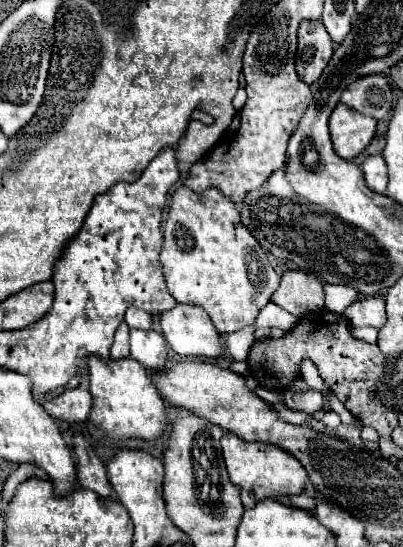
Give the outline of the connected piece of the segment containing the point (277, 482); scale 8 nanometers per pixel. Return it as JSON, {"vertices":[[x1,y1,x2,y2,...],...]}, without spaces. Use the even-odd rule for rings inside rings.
{"vertices":[[226,432,222,436,222,456,228,468,230,480,242,490,244,508,254,508,264,498,296,496,306,490,308,474,306,470,302,470,302,464,290,458,284,450,278,450,276,446,270,446,266,442,246,442,246,440,240,440,236,434]]}

